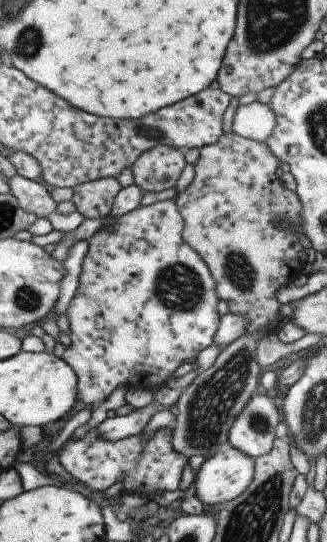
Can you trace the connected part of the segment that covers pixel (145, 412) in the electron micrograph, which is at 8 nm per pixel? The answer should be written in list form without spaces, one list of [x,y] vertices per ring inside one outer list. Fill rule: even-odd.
[[[150,402],[150,404],[135,409],[130,414],[107,417],[99,426],[100,438],[110,440],[110,442],[118,442],[118,440],[141,434],[154,414],[156,414],[156,408],[153,402]]]

